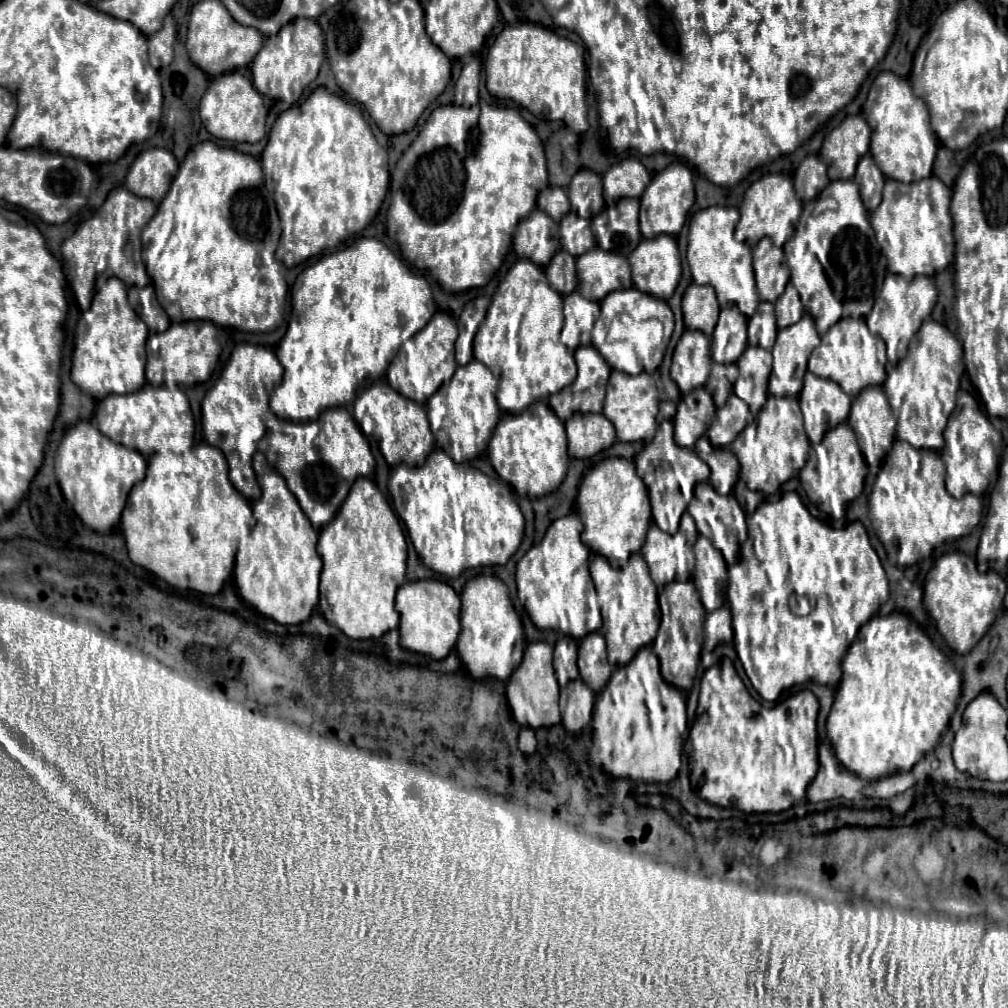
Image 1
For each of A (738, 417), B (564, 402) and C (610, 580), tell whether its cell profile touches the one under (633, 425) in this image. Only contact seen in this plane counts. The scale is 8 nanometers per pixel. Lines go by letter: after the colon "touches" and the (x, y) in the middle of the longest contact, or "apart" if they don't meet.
A: apart
B: touches (605, 390)
C: apart

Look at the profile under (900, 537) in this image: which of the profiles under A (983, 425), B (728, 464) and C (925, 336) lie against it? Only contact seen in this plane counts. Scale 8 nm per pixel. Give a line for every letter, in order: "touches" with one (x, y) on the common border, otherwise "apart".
A: touches (945, 484)
B: apart
C: touches (916, 448)

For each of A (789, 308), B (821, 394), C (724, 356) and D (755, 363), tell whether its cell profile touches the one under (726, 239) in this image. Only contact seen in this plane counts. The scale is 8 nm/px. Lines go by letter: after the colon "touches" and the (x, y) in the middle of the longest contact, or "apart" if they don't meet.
A: apart
B: apart
C: touches (736, 308)
D: apart

